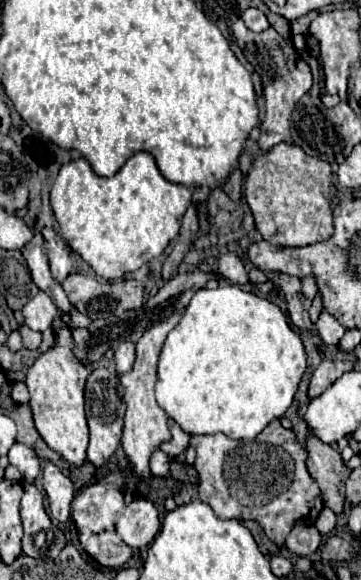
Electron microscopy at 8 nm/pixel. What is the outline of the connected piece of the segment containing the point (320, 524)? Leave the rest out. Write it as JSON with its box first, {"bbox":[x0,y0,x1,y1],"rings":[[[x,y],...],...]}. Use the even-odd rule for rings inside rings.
{"bbox":[315,508,335,536],"rings":[[[323,508],[321,514],[319,514],[319,518],[315,520],[315,528],[317,528],[323,536],[327,536],[327,534],[333,530],[333,526],[335,526],[335,514],[333,514],[333,510]]]}

